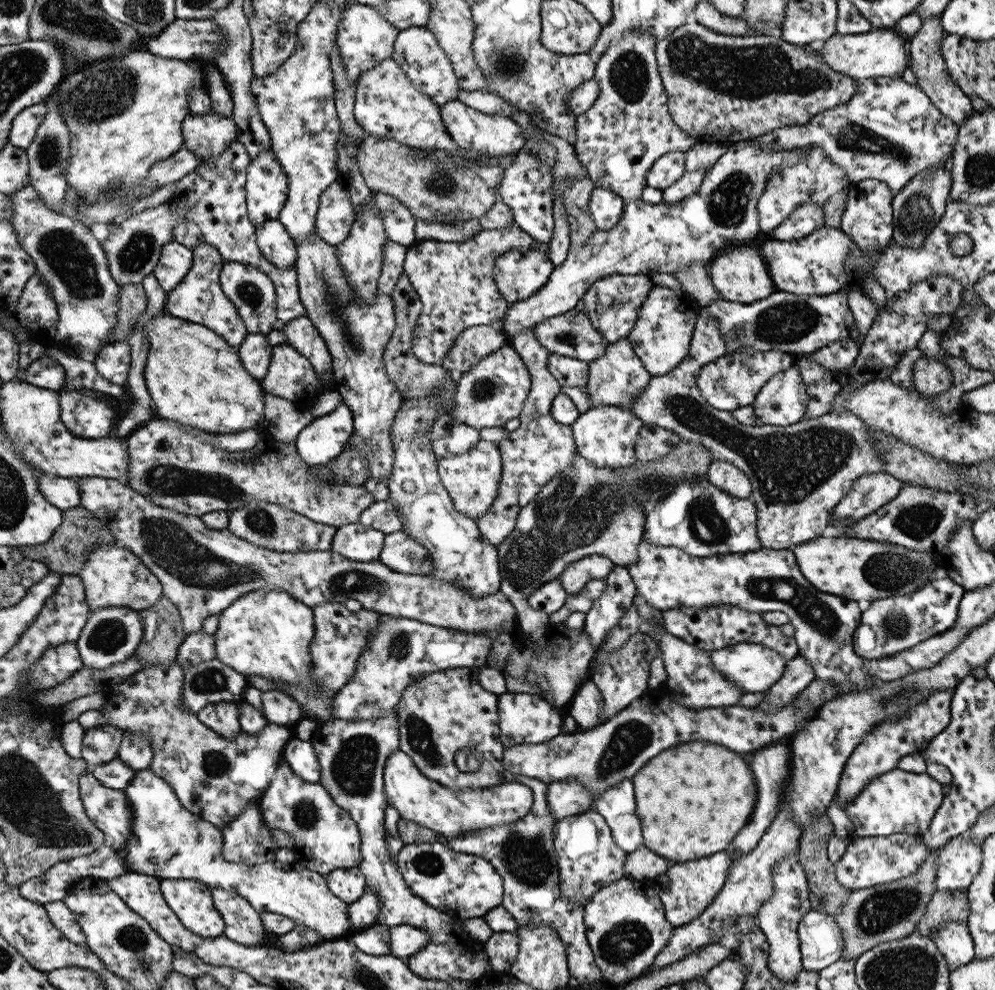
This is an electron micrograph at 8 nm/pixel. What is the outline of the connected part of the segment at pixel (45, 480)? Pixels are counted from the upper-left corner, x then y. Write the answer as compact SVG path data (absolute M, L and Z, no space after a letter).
M39 475L39 489L46 495L46 499L54 503L60 510L67 511L79 506L82 494L79 494L78 479L56 476Z

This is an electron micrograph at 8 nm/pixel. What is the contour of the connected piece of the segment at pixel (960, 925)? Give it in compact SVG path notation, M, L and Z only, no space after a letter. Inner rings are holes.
M953 920L941 926L936 932L929 933L937 949L944 955L950 971L956 970L959 966L964 966L975 959L975 946L972 935L968 930L967 920Z

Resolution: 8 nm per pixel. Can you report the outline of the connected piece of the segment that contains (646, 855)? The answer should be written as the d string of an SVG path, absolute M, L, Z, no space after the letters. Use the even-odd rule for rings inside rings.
M641 847L629 854L623 868L626 877L637 881L646 880L664 874L672 862L651 852L646 847Z

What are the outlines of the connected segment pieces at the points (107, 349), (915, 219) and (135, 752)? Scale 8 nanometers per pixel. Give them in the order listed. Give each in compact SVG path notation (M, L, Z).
M114 341L103 346L94 358L97 372L112 384L126 384L131 366L131 346Z
M945 160L939 166L933 166L917 174L893 196L891 240L896 247L912 247L912 249L922 247L930 232L937 226L949 201L952 184L950 167L950 160Z
M124 731L118 758L134 771L142 771L149 769L152 758L154 758L154 751L146 737L140 733L132 734L129 731Z

